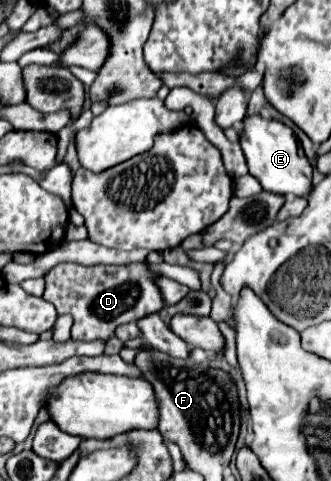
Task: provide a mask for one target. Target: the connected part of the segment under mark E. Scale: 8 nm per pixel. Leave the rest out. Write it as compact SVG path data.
M250 116L244 120L240 146L244 150L250 174L262 184L266 192L280 196L292 194L302 198L308 198L312 194L312 166L302 150L302 144L286 124L278 120L266 120L262 116Z

